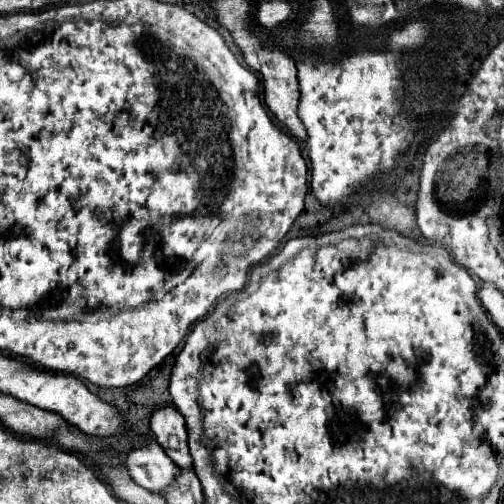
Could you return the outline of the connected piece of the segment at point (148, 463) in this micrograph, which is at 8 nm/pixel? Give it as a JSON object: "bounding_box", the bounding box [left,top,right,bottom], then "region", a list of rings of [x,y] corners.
{"bounding_box":[126,441,180,493],"region":[[[146,441],[140,449],[132,449],[126,467],[132,479],[152,493],[160,493],[172,485],[180,471],[156,441]]]}

